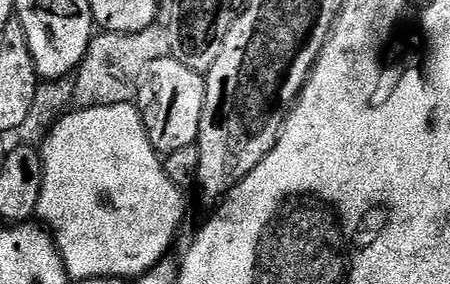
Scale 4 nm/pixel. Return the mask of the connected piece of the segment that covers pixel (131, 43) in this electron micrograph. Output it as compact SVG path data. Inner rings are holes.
M153 25L142 33L114 33L105 31L93 34L92 43L84 60L74 73L74 103L77 108L109 107L119 103L132 103L140 90L140 79L146 73L146 65L171 56L170 33L167 26Z

